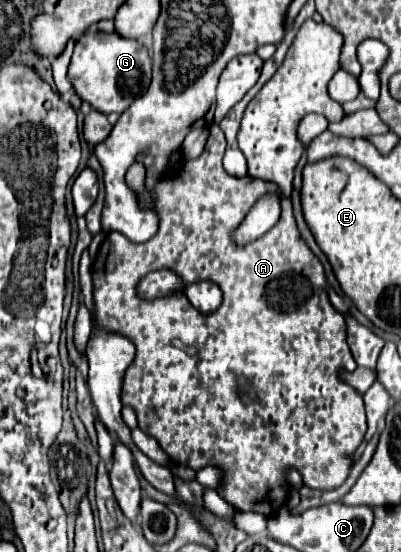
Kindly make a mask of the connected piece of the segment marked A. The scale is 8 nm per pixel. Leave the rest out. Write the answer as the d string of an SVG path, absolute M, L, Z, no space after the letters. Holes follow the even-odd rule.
M212 125L208 143L204 153L194 159L188 161L180 173L162 177L156 183L154 191L148 191L145 187L145 169L140 163L134 163L126 173L125 180L127 185L138 194L140 205L147 206L156 211L160 225L158 225L158 233L146 241L146 243L132 243L128 241L124 235L120 233L108 233L102 249L98 251L98 257L94 261L92 267L92 281L94 281L94 303L96 303L96 323L100 323L100 327L120 333L124 337L128 337L134 345L136 345L136 359L134 363L128 367L126 377L124 377L124 389L122 389L122 403L130 405L136 409L138 415L138 427L142 431L146 431L148 435L156 437L158 443L162 445L162 449L170 455L172 463L176 465L186 465L190 469L202 469L208 465L220 467L222 469L222 485L220 485L220 497L230 503L234 509L238 511L254 511L254 513L262 513L264 517L272 517L288 499L290 487L286 481L286 471L288 469L296 469L302 479L304 485L312 487L312 489L336 489L340 487L348 473L350 473L350 455L358 449L358 445L362 443L360 433L366 433L366 415L364 415L364 401L362 395L356 393L354 387L350 387L348 383L338 383L338 369L346 369L348 373L352 373L356 369L356 361L352 359L352 353L348 351L348 343L346 343L346 323L344 317L332 307L328 293L326 293L326 277L324 277L324 267L322 263L316 259L316 255L310 251L310 247L304 243L298 227L296 227L296 219L292 215L292 203L290 199L282 199L282 215L278 225L274 225L266 235L262 235L260 239L256 239L254 243L248 243L244 247L236 247L230 239L232 231L238 227L240 219L246 217L248 209L254 205L254 201L264 195L270 189L270 183L266 185L260 179L252 179L252 177L242 177L236 179L232 175L228 175L222 167L222 157L226 151L226 139L224 133L218 125ZM158 269L172 269L176 271L182 279L190 281L196 277L214 281L220 285L222 293L224 293L224 301L218 307L218 311L214 313L200 313L194 307L190 307L190 301L184 295L170 295L164 299L156 299L156 301L144 301L136 297L136 285L138 281L150 273L150 271L158 271Z

